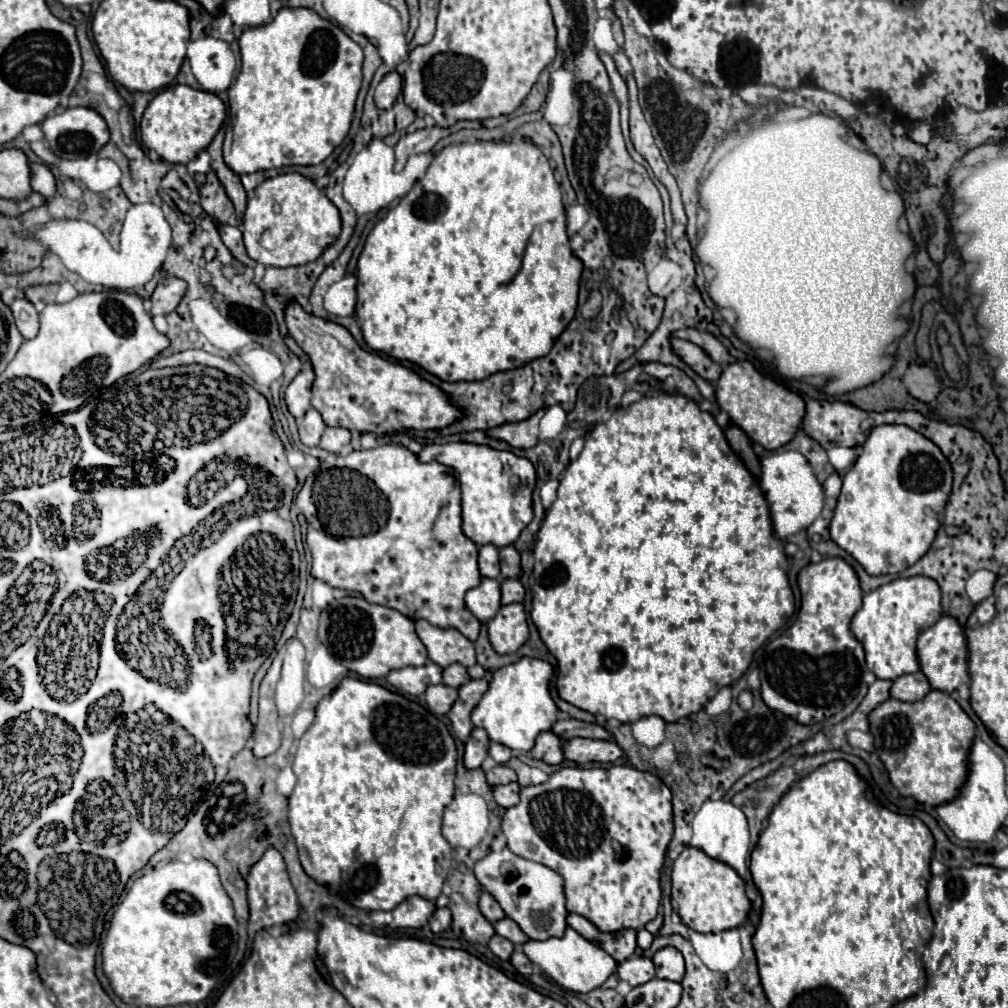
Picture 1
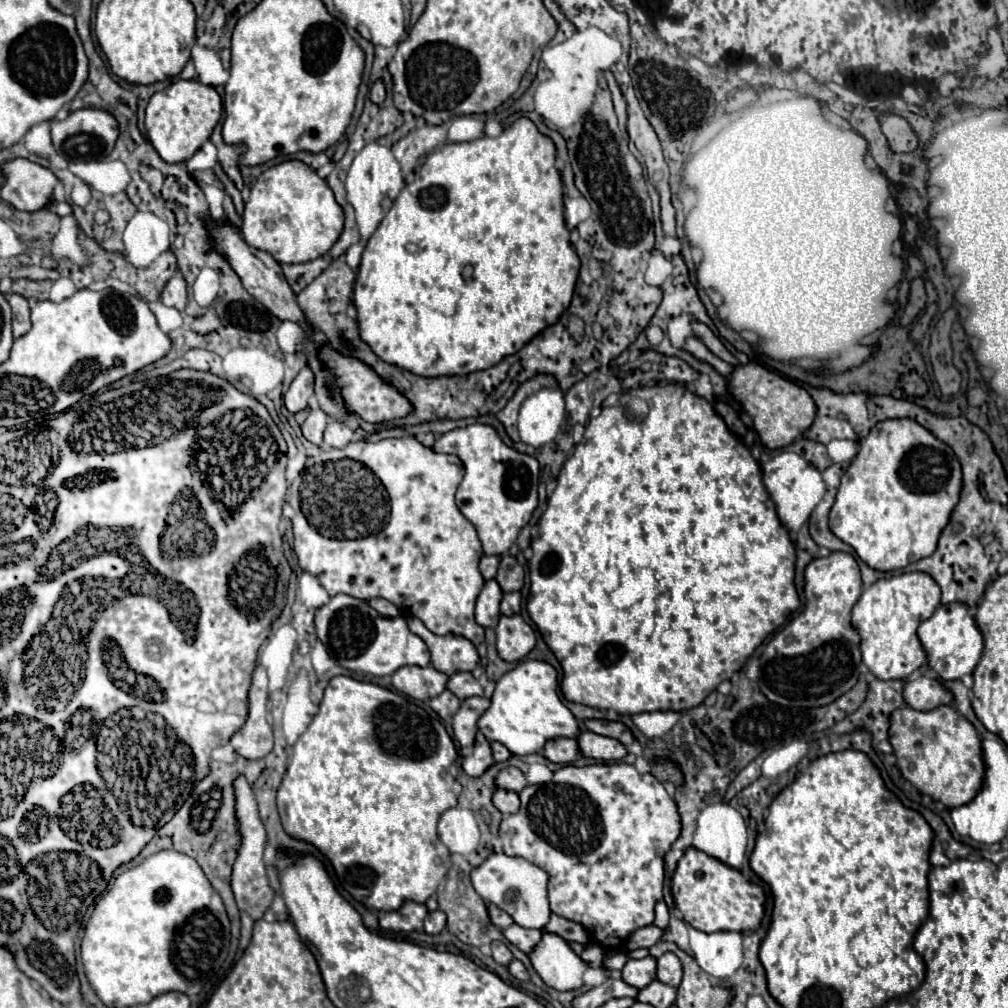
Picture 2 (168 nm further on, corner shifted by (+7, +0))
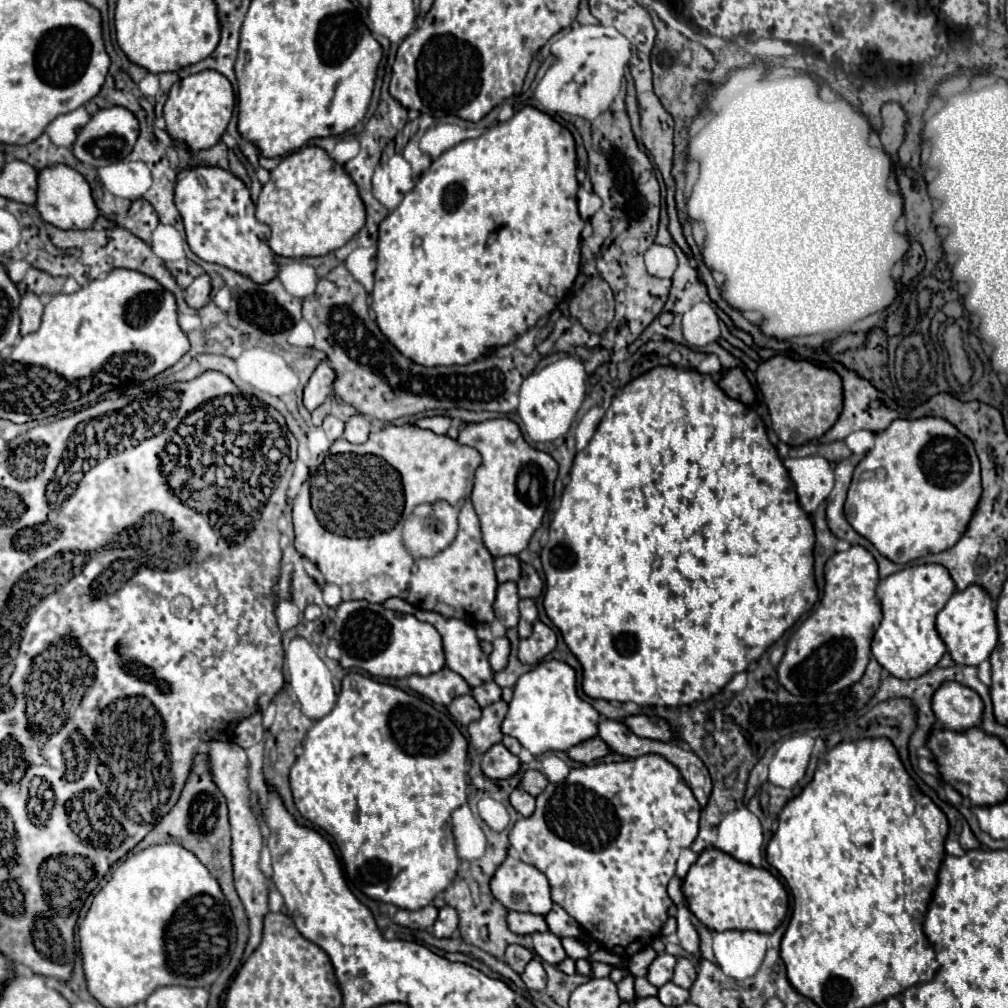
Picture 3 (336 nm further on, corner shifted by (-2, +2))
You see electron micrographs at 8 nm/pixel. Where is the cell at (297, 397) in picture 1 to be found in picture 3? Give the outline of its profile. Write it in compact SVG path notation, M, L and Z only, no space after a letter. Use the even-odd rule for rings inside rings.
M326 360L320 362L320 366L314 370L312 378L304 388L304 406L310 412L316 410L332 394L334 380L336 380L336 372L330 368L330 364Z

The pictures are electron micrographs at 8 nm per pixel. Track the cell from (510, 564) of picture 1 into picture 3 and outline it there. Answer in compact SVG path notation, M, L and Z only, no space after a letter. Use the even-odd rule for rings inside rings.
M522 564L522 576L520 576L520 582L518 582L520 598L536 600L542 594L542 588L544 588L544 584L542 584L538 572L530 564Z

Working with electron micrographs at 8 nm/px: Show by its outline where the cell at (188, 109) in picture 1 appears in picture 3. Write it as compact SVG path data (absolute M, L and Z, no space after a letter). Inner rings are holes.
M202 70L198 74L190 74L178 80L172 86L170 96L164 104L166 130L174 140L184 142L190 150L206 150L216 146L220 136L226 132L226 126L232 118L232 110L234 90L230 80L216 70Z

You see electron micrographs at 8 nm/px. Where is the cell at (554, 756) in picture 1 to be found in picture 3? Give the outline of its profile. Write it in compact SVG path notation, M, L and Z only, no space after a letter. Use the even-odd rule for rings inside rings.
M596 736L596 738L590 738L590 740L586 740L586 742L582 742L582 744L574 746L574 748L570 748L570 750L568 750L568 756L570 756L572 760L576 760L576 762L590 764L590 762L594 762L594 760L598 760L598 758L604 758L608 752L610 752L608 744L606 744L602 738Z

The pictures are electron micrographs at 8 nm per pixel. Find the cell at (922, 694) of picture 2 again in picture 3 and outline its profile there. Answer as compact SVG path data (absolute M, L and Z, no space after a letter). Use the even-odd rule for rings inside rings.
M946 682L934 694L932 700L934 714L938 722L954 732L966 732L970 728L982 726L984 702L982 698L958 682Z

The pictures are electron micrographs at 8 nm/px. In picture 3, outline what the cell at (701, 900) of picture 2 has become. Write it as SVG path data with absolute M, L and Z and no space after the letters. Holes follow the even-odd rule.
M716 848L700 852L696 864L684 878L684 894L690 912L710 930L756 930L772 932L788 912L788 892L780 880L764 868L734 860Z

